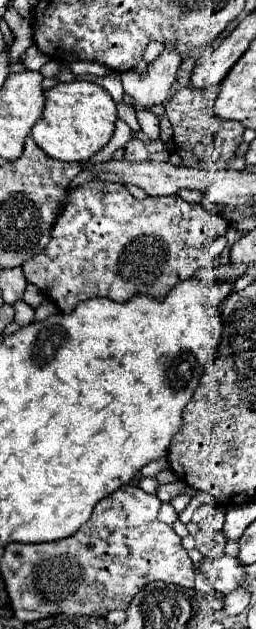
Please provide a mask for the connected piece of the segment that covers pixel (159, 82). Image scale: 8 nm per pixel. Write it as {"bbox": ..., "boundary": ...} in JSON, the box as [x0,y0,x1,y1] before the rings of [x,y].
{"bbox":[119,44,181,108],"boundary":[[[165,44],[161,56],[155,62],[151,62],[143,74],[121,72],[119,78],[123,82],[125,92],[135,98],[135,108],[163,104],[167,100],[167,90],[175,82],[179,64],[181,64],[179,50],[171,44]]]}

